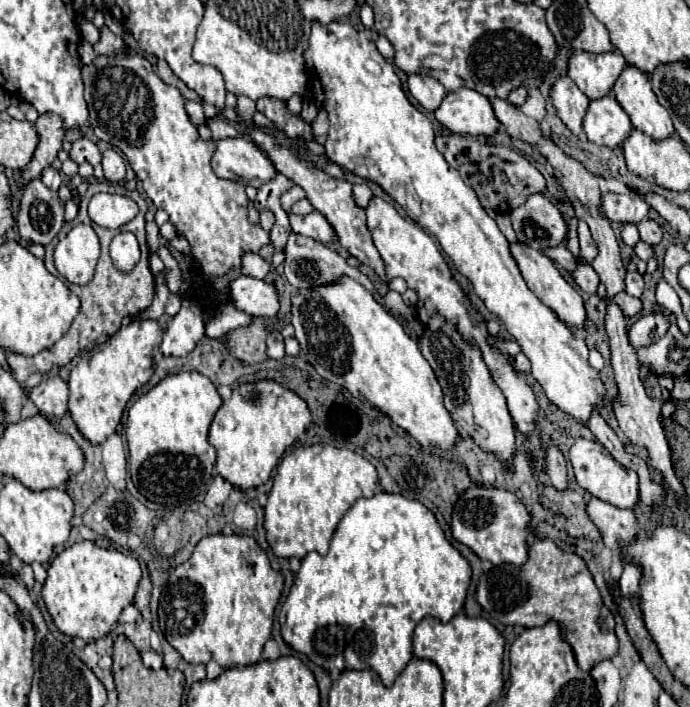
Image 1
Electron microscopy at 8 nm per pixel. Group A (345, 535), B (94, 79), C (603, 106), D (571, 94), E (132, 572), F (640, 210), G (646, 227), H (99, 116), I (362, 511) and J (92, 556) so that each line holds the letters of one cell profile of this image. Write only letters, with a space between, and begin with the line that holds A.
A I
B H
C
D
E J
F
G

